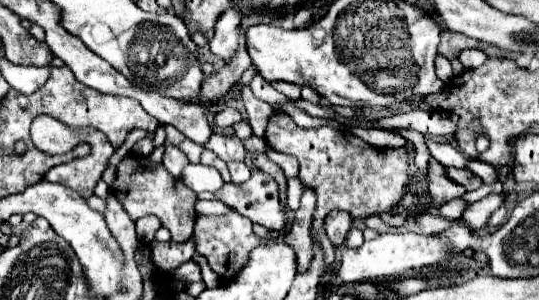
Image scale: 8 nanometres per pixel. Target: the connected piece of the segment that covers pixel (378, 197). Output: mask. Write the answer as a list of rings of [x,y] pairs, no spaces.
[[[275,111],[269,117],[265,141],[269,147],[281,153],[291,153],[299,159],[299,179],[305,187],[315,189],[317,209],[313,215],[313,229],[317,231],[317,241],[323,245],[327,267],[335,259],[335,247],[323,231],[323,219],[329,211],[341,209],[357,217],[371,217],[389,211],[407,193],[409,183],[409,161],[407,149],[375,149],[363,143],[349,131],[339,131],[333,127],[303,129],[293,123],[287,113]]]

